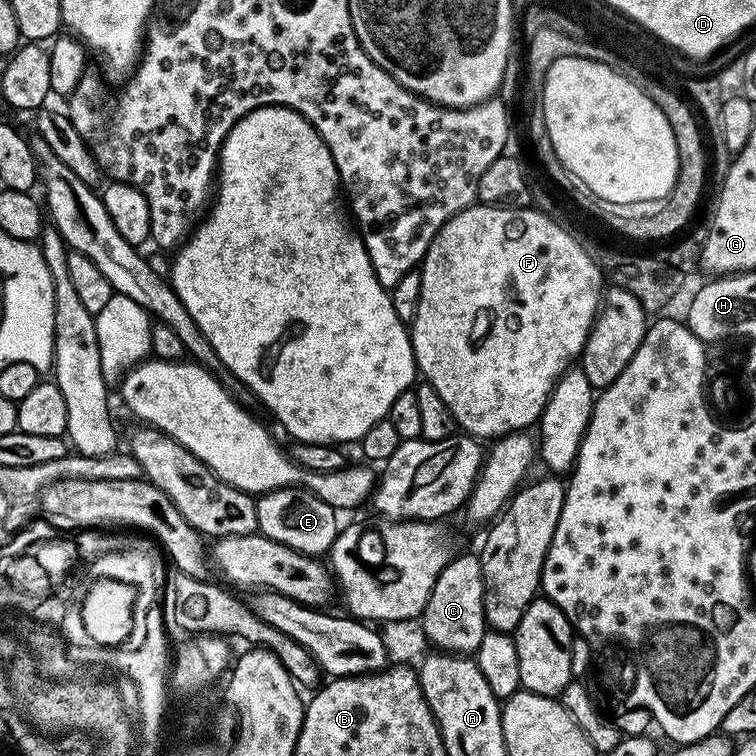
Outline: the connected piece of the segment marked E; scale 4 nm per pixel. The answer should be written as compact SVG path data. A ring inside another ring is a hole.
M299 486L263 493L256 501L256 509L259 535L270 538L282 546L290 546L302 554L320 558L335 542L338 533L337 509L331 508L329 504L322 502L322 498L304 491Z

